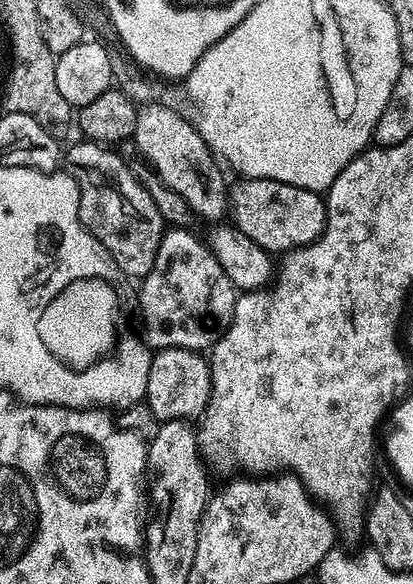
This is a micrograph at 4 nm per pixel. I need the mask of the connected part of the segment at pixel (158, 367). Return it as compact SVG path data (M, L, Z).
M168 348L159 350L150 359L150 366L144 371L148 388L144 401L160 420L194 420L205 414L210 403L210 363L197 350Z

